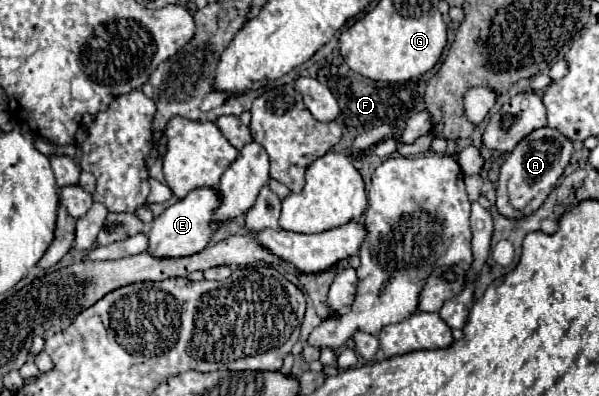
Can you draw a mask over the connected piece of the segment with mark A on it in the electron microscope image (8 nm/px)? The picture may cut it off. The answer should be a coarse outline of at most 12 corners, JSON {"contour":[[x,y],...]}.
{"contour":[[540,127],[500,167],[496,209],[540,209],[572,157],[572,141]]}

